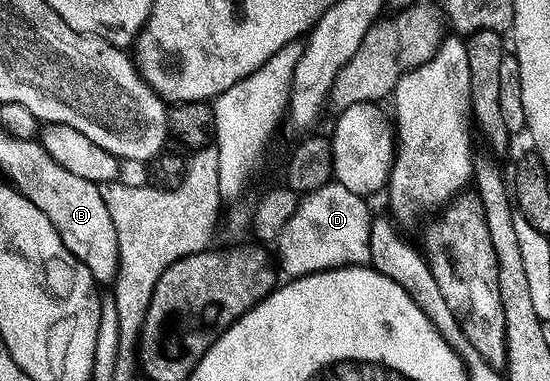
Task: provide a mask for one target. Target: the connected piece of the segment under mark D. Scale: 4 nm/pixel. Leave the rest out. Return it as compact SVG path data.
M330 180L325 186L315 191L306 193L300 199L295 208L295 214L291 220L287 220L287 228L276 240L276 257L279 259L279 266L289 273L289 276L296 275L297 270L297 246L317 246L309 250L305 258L310 262L310 267L336 268L349 264L365 264L369 261L369 223L371 213L365 207L366 199L360 194L351 192L340 186L335 180Z

